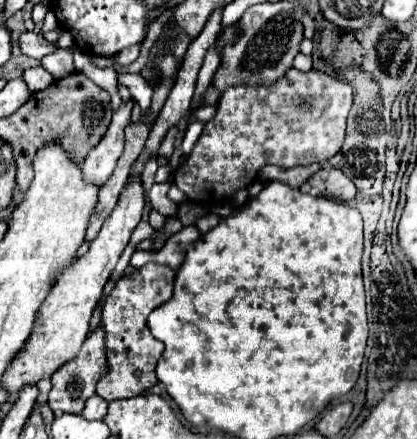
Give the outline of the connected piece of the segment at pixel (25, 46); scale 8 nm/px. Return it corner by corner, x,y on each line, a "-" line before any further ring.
22,32
18,36
18,46
20,46
20,52
30,56
30,58
44,58
46,54
54,52
54,46
48,44
42,34
36,34
36,32

